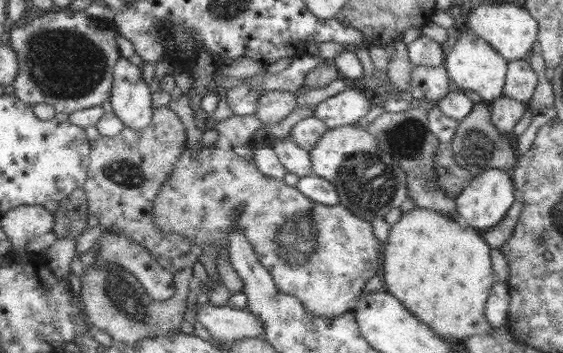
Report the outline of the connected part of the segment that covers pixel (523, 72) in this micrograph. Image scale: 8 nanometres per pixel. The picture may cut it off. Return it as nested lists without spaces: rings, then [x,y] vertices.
[[[524,59],[507,62],[503,96],[525,103],[532,96],[536,85],[537,76]]]

